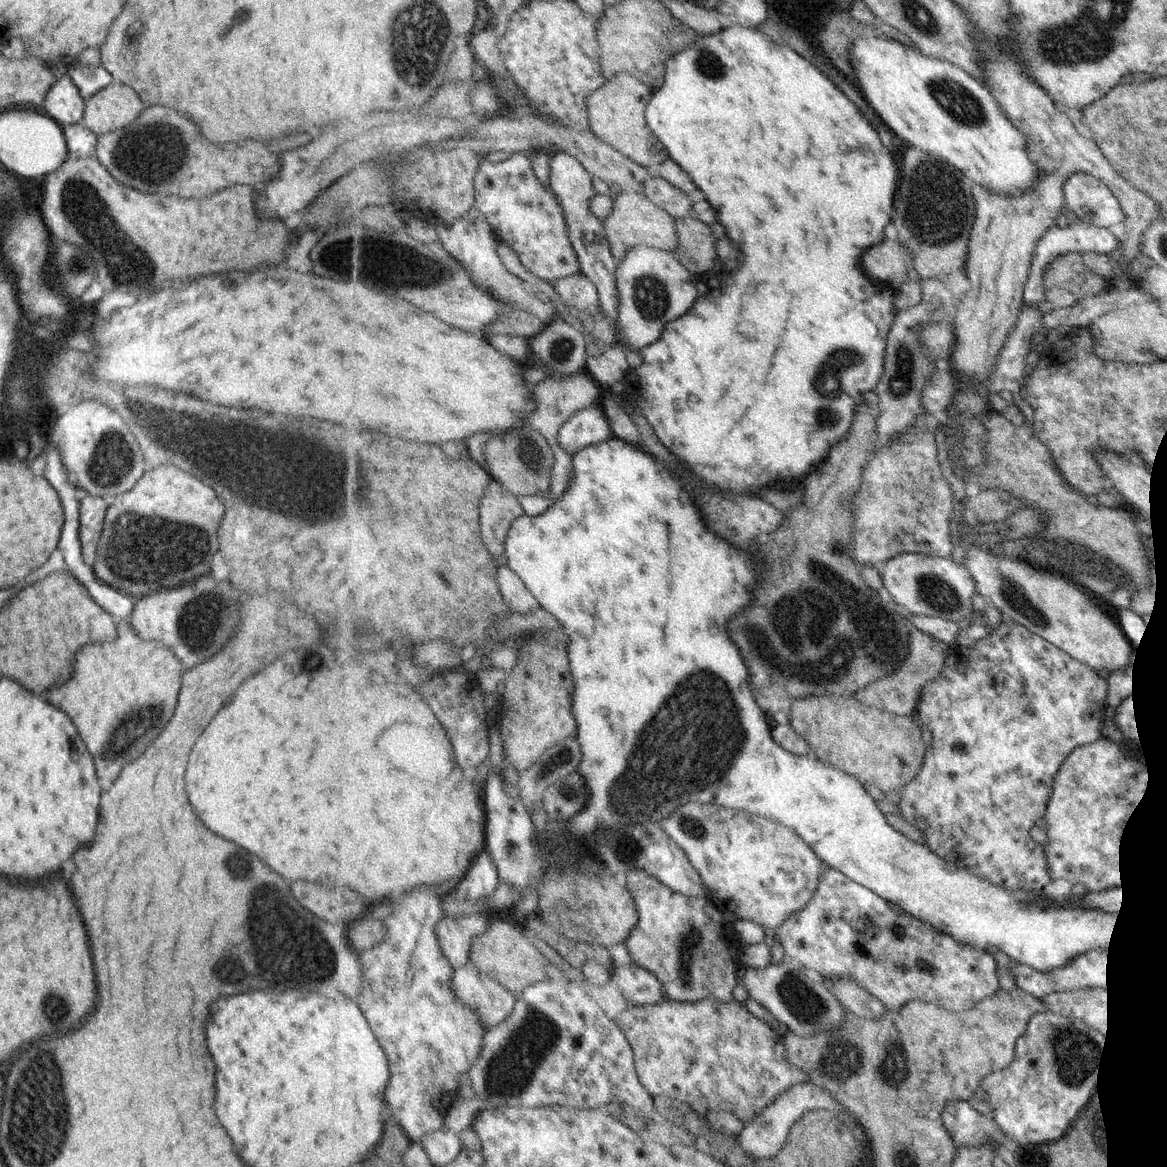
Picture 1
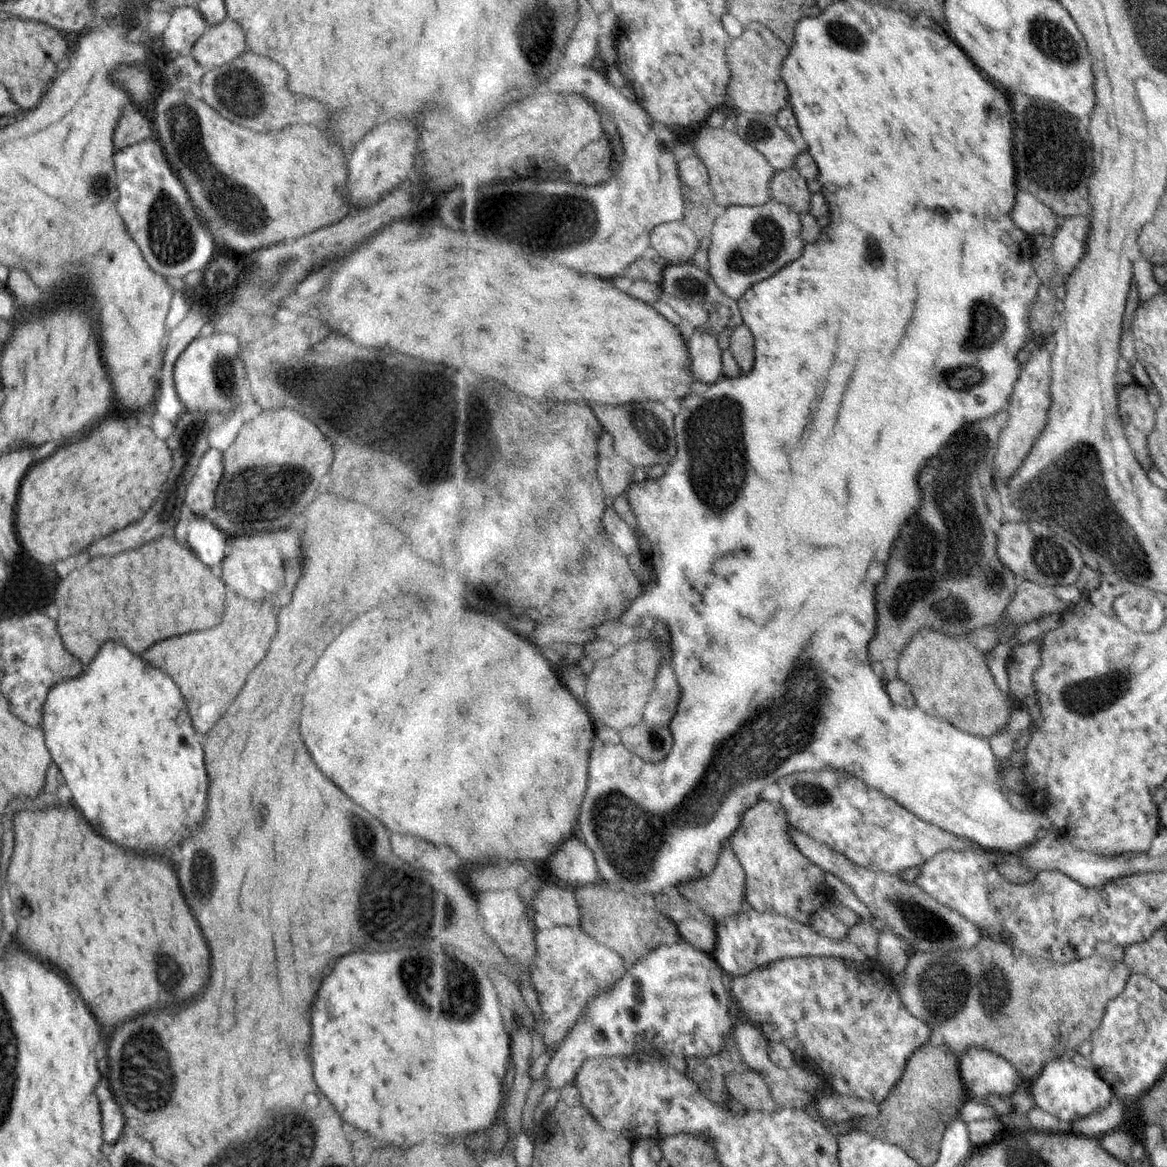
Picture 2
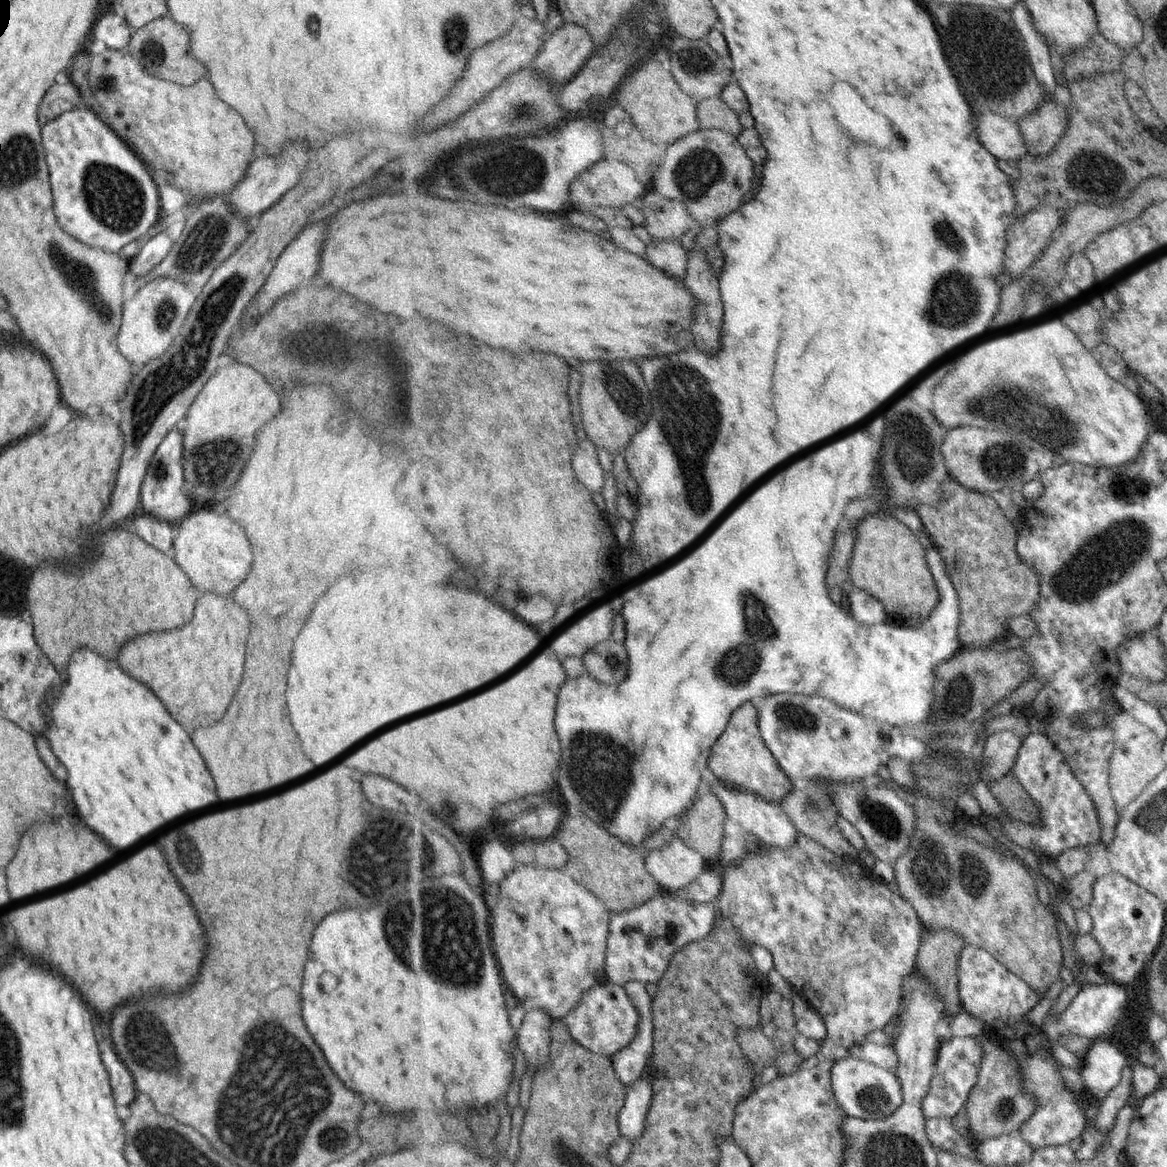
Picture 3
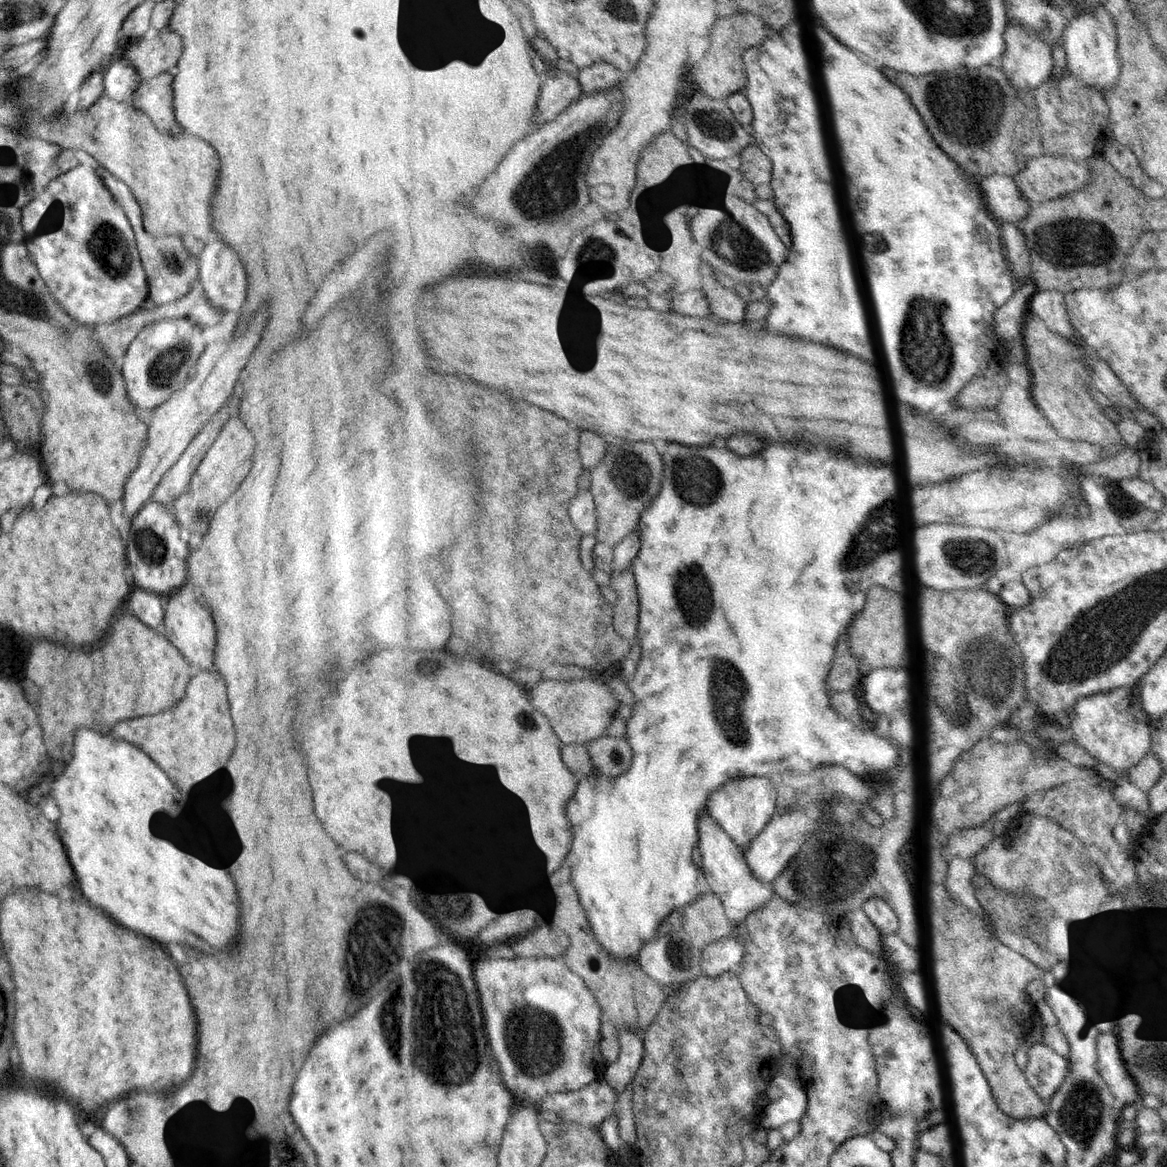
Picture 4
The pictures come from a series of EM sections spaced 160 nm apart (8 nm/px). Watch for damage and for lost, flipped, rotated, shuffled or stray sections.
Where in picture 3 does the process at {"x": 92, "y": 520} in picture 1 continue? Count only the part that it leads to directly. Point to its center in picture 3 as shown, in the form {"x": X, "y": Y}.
{"x": 163, "y": 496}

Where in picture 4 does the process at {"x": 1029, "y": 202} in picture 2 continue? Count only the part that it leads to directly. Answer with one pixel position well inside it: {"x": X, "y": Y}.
{"x": 1007, "y": 202}

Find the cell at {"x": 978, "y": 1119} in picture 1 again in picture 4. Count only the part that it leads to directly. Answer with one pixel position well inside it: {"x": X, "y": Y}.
{"x": 973, "y": 1150}

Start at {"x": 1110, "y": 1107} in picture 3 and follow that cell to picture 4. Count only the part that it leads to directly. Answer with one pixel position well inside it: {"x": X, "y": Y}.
{"x": 1076, "y": 1111}

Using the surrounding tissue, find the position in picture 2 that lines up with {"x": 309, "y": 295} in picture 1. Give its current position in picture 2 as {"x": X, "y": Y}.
{"x": 423, "y": 243}

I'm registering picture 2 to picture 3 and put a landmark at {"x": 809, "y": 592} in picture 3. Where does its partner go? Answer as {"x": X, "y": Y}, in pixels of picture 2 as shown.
{"x": 849, "y": 681}

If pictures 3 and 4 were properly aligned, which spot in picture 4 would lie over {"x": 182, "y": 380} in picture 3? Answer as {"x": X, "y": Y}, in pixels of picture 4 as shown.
{"x": 176, "y": 439}

